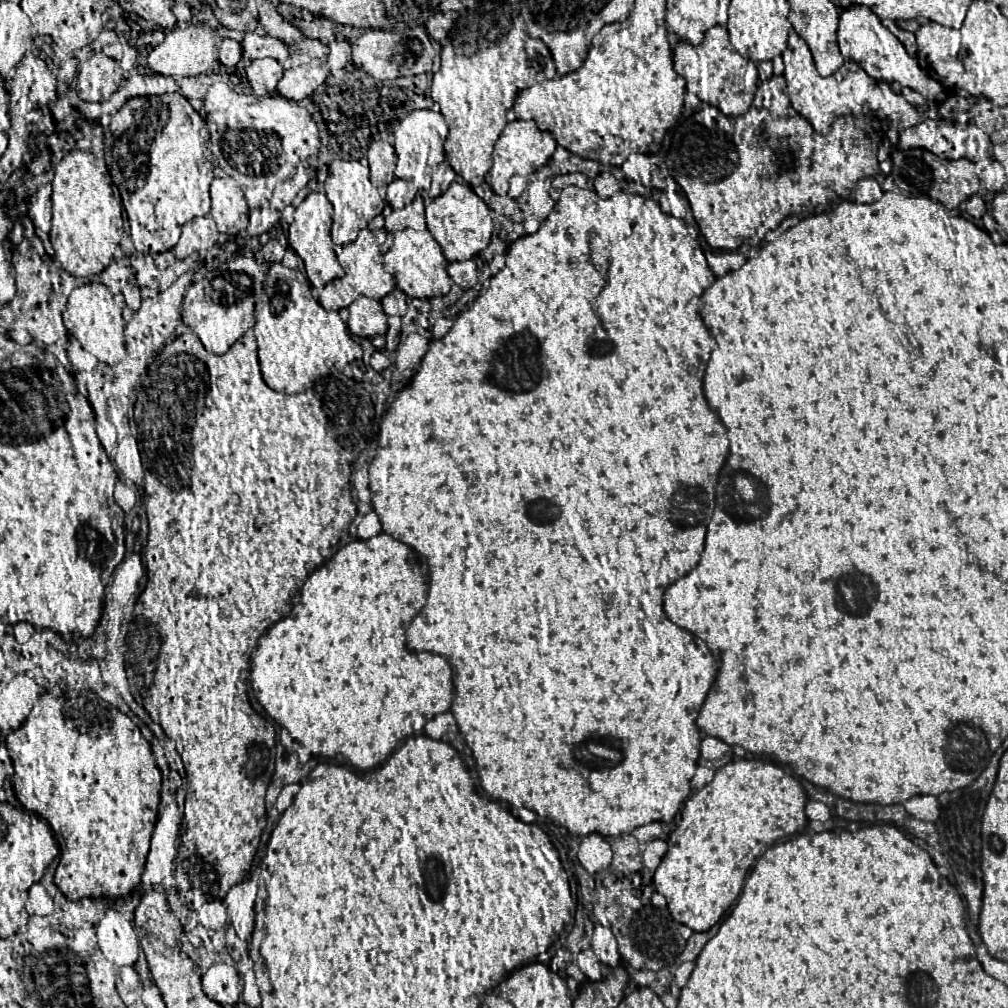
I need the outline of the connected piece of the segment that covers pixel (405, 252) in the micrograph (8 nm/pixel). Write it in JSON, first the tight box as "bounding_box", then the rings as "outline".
{"bounding_box":[382,229,450,299],"outline":[[[416,229],[396,231],[392,247],[382,255],[382,265],[396,279],[398,289],[408,297],[432,299],[446,295],[450,291],[450,277],[444,267],[446,259],[440,245],[430,235],[430,231],[416,231]]]}

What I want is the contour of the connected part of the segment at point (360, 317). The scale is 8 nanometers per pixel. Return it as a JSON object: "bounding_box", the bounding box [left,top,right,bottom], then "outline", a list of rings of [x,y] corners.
{"bounding_box":[348,297,388,339],"outline":[[[360,297],[348,307],[348,311],[350,311],[348,319],[350,333],[366,339],[386,333],[388,325],[386,325],[386,315],[380,309],[380,303]]]}

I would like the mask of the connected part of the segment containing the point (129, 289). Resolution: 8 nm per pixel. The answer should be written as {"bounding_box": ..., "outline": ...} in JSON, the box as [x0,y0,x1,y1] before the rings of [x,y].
{"bounding_box":[122,285,142,309],"outline":[[[126,285],[122,289],[122,297],[124,297],[124,303],[130,307],[130,309],[138,309],[142,299],[140,299],[140,287],[138,285]]]}

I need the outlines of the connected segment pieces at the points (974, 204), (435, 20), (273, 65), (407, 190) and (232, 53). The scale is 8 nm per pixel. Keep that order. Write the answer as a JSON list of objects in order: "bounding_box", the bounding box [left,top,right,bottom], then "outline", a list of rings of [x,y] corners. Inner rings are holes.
[{"bounding_box":[966,195,984,219],"outline":[[[972,195],[970,199],[966,199],[966,213],[974,219],[980,219],[984,213],[984,201],[980,195]]]},{"bounding_box":[428,11,454,43],"outline":[[[434,11],[428,21],[428,31],[438,43],[442,43],[442,41],[446,41],[446,37],[452,29],[452,23],[454,23],[454,15],[450,11]]]},{"bounding_box":[246,57,284,95],"outline":[[[274,57],[254,59],[246,67],[246,77],[252,87],[252,95],[270,95],[276,91],[276,83],[284,73],[284,63]]]},{"bounding_box":[386,179,416,209],"outline":[[[394,179],[390,185],[388,185],[388,191],[386,191],[386,201],[390,207],[398,209],[398,207],[404,207],[408,205],[410,201],[414,201],[416,197],[416,189],[404,181],[404,179]]]},{"bounding_box":[216,39,240,67],"outline":[[[222,39],[216,47],[218,59],[222,61],[222,65],[226,67],[234,67],[240,61],[240,43],[234,39]]]}]

